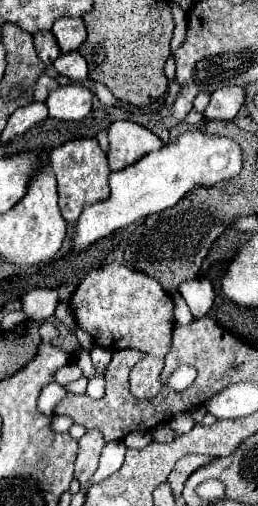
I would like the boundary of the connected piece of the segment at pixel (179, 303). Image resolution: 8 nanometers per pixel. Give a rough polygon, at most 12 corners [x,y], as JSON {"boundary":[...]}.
{"boundary":[[175,294],[175,322],[189,324],[193,322],[189,306]]}

